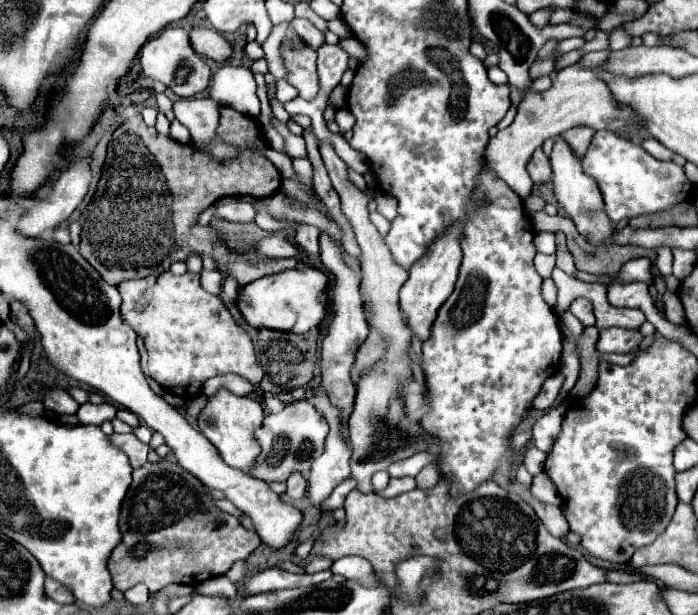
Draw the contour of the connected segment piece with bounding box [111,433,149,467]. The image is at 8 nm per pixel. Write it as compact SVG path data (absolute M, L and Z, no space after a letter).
M113 433L113 435L111 435L111 443L129 457L129 461L131 461L133 467L145 465L149 445L143 445L135 435L131 435L131 433L125 433L125 435Z

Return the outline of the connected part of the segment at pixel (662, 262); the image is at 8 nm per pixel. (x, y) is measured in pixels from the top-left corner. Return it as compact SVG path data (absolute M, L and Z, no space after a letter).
M659 247L656 250L656 267L664 276L671 275L673 256L672 251L668 247Z

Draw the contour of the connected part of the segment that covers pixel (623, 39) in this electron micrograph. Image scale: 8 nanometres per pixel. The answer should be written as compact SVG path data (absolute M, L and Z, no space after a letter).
M621 27L613 29L613 31L609 33L609 37L611 37L611 45L609 45L611 51L615 51L615 49L623 49L623 47L627 47L629 41L631 41L631 37L629 37L627 33L621 31Z

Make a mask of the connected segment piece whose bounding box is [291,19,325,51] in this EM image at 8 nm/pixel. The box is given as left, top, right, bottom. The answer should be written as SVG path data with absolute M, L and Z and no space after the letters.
M293 19L291 21L291 27L297 31L297 35L309 45L309 47L313 47L315 51L325 43L325 35L315 27L315 25L311 25L311 21L307 21L307 19Z

